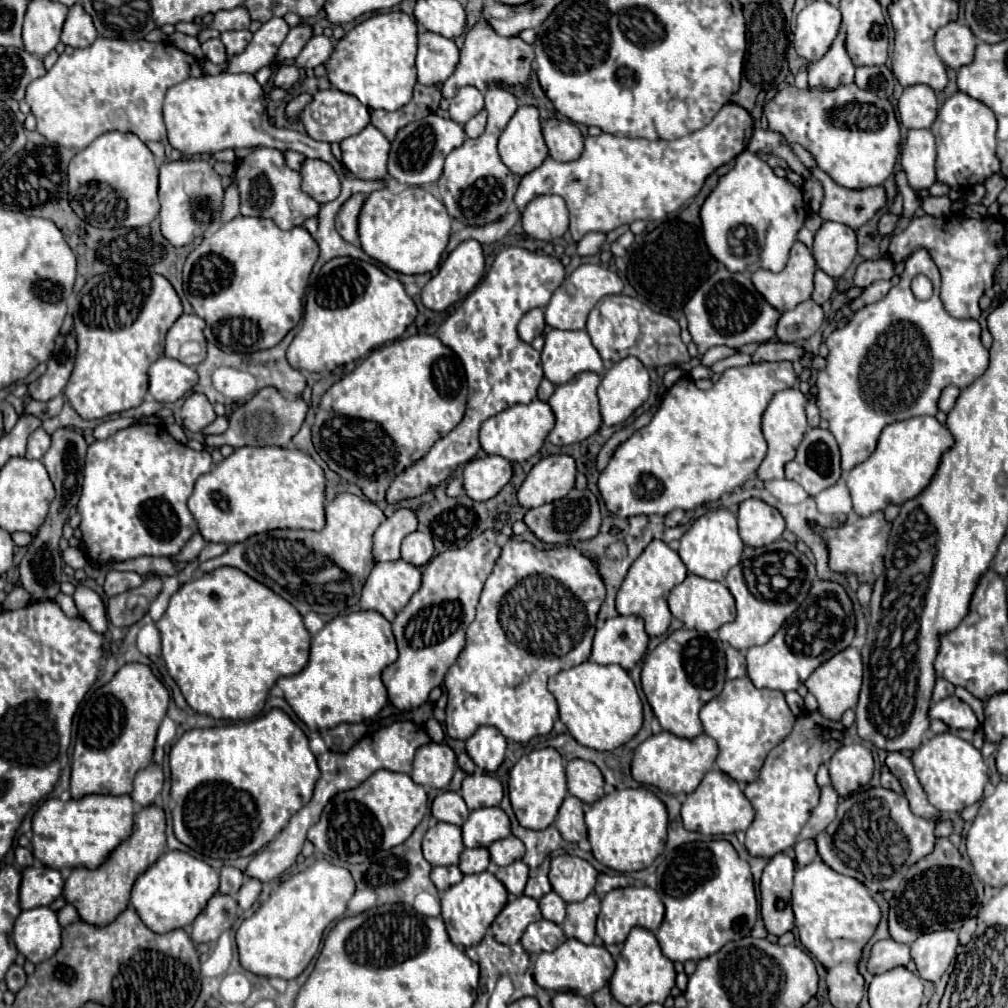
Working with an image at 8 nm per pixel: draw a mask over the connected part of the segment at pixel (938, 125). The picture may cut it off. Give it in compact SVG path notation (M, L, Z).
M957 91L951 95L937 113L931 133L937 143L937 181L951 187L973 187L985 183L991 175L999 173L999 159L995 155L997 121L993 111L981 101Z

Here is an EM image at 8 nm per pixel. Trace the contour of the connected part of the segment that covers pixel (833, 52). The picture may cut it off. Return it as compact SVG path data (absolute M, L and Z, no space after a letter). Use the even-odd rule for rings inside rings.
M841 27L837 39L829 47L829 51L811 65L809 69L809 85L811 87L829 87L835 89L835 85L843 85L847 81L853 81L855 65L845 49L845 27Z

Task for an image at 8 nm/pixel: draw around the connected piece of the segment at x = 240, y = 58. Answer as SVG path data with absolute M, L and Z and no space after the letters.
M281 17L269 19L267 23L261 25L261 29L257 33L253 33L253 39L243 53L227 59L227 63L229 63L227 71L251 73L251 75L257 73L261 67L269 65L275 59L287 33L289 33L289 25L285 23L285 19L281 19Z

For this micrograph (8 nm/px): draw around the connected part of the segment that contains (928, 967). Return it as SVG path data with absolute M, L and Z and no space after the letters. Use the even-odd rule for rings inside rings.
M935 931L919 935L911 943L911 959L917 965L919 977L925 981L939 981L947 971L949 963L957 953L957 933L955 931Z

